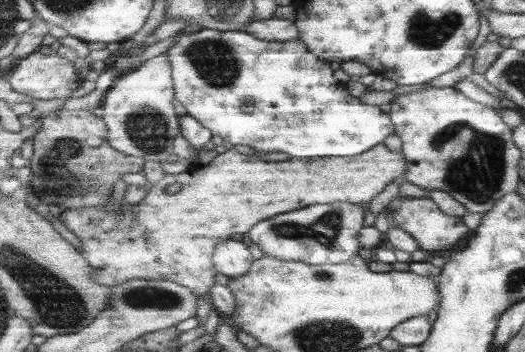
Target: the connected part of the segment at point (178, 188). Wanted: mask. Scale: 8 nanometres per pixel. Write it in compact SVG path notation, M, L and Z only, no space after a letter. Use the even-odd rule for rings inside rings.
M384 144L348 158L323 157L304 162L266 162L228 149L206 166L194 164L187 172L168 175L154 183L142 204L128 204L123 199L122 215L116 213L118 205L113 205L111 200L103 208L71 208L62 212L59 219L81 243L78 252L93 266L93 277L99 283L114 287L134 279L163 280L187 286L198 296L207 297L209 290L218 284L219 271L215 267L214 254L220 243L231 240L234 234L247 235L263 220L306 206L333 202L368 203L386 184L394 179L402 180L404 166L402 154L388 150Z

